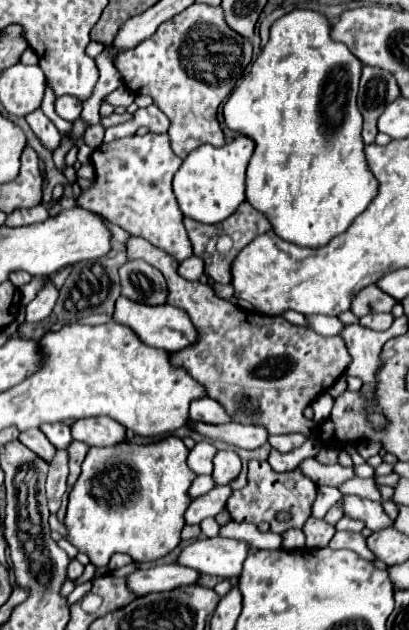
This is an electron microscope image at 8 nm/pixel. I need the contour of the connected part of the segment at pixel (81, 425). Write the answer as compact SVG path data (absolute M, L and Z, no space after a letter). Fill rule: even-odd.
M108 416L82 418L72 424L72 438L88 446L116 446L126 440L126 428Z

